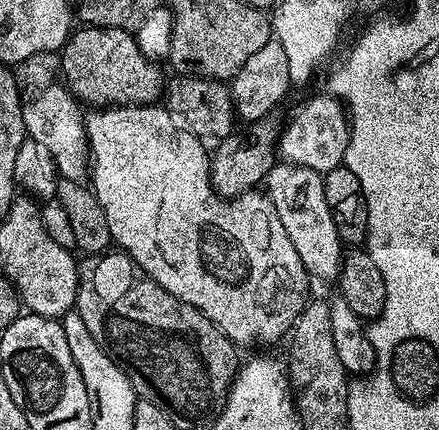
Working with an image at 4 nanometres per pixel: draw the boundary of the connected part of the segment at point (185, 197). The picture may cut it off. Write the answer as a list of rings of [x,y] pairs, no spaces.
[[[162,105],[109,106],[92,109],[90,113],[85,118],[89,143],[89,185],[94,190],[101,208],[105,208],[105,220],[109,220],[112,243],[122,253],[129,255],[161,288],[165,288],[165,292],[200,310],[236,347],[251,346],[254,342],[275,342],[283,333],[284,337],[294,327],[295,319],[303,313],[304,305],[308,301],[309,275],[292,241],[289,240],[284,225],[278,220],[277,211],[267,194],[253,189],[230,200],[220,198],[211,186],[211,158],[209,150],[203,147],[206,146],[204,139],[181,129],[174,116]]]

